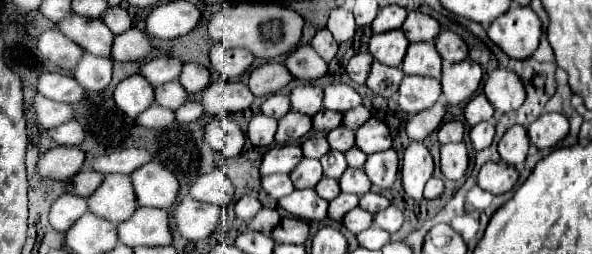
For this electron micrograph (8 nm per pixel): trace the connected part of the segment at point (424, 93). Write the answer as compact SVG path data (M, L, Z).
M405 76L399 86L399 106L417 114L425 108L431 108L441 96L441 80L425 78L425 76Z

